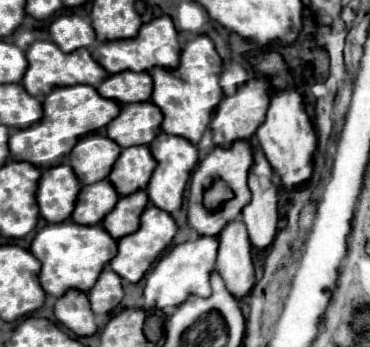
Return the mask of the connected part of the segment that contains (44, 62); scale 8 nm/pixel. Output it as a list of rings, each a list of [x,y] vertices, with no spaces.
[[[37,40],[33,42],[27,52],[27,70],[25,70],[25,76],[23,76],[23,88],[39,98],[39,92],[41,94],[49,94],[55,86],[75,86],[75,84],[87,84],[87,86],[99,86],[105,78],[107,78],[107,72],[93,60],[93,56],[89,54],[87,48],[79,48],[75,52],[61,52],[59,46],[55,46],[53,42],[47,42],[47,40]]]

